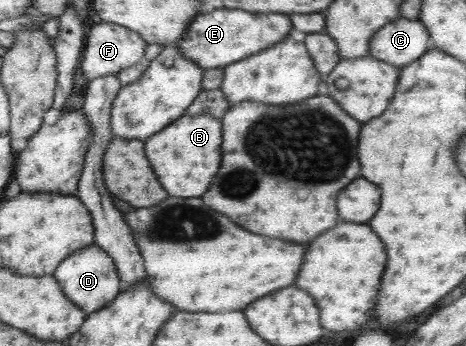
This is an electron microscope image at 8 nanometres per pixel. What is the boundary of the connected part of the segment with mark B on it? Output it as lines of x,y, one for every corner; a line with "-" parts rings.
184,113
164,129
166,131
160,130
158,135
146,141
146,153
150,155
150,163
154,163
154,171
158,171
158,179
162,179
162,187
166,187
172,197
200,197
220,167
221,120

